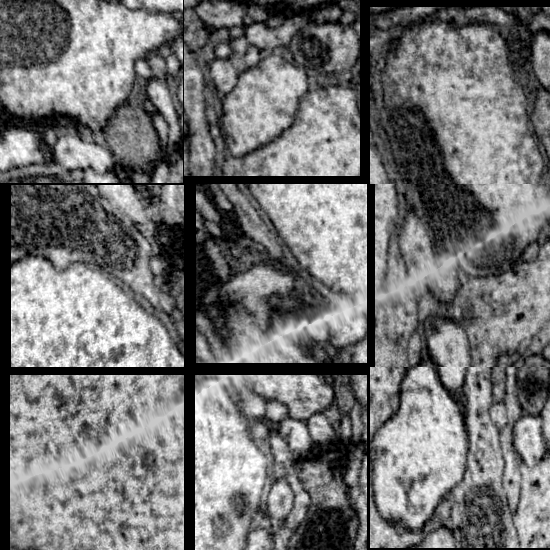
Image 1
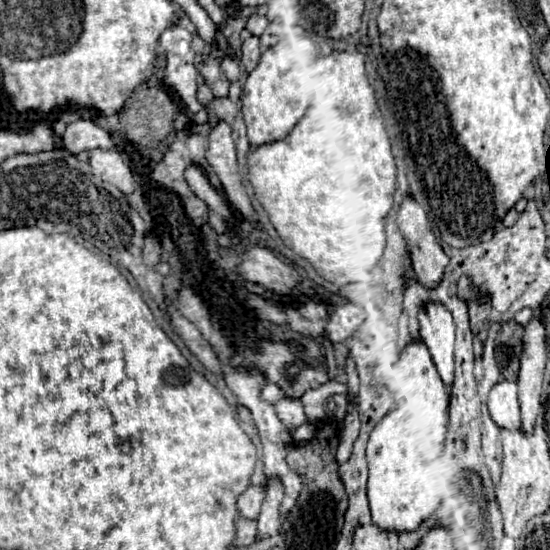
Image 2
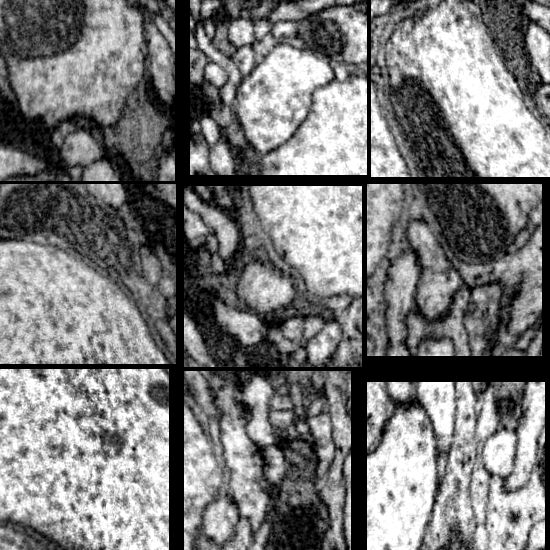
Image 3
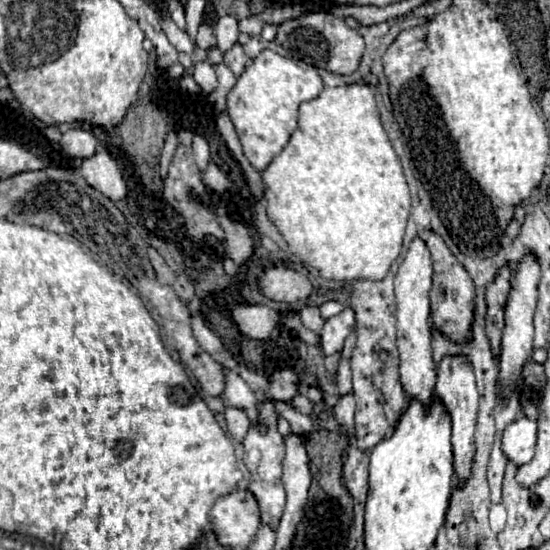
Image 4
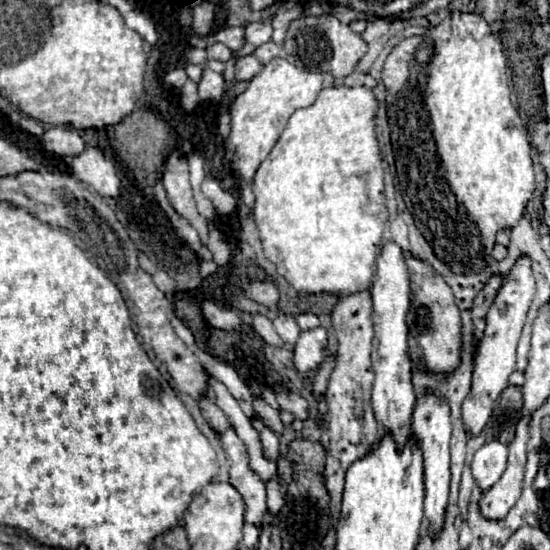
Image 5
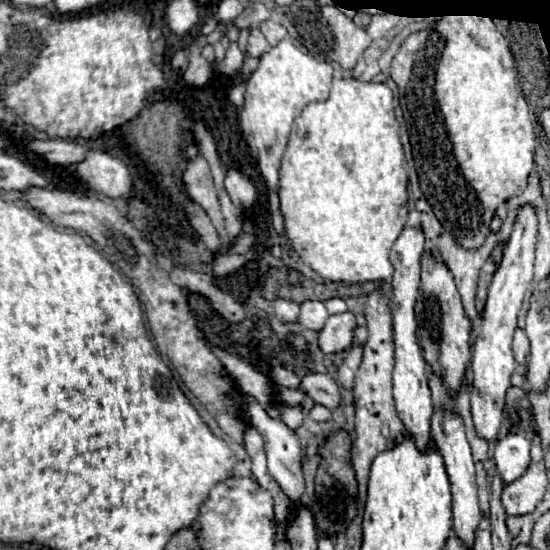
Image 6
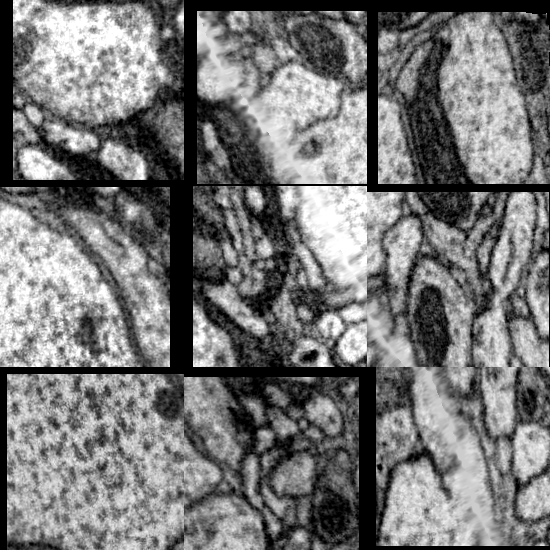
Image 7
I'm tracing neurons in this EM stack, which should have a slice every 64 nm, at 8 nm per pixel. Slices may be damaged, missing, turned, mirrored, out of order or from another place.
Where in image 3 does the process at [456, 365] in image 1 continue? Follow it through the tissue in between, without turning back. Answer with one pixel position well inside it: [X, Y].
[435, 388]

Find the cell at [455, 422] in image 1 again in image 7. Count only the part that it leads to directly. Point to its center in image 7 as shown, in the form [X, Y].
[427, 537]

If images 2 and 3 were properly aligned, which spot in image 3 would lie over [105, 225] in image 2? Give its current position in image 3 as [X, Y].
[101, 244]

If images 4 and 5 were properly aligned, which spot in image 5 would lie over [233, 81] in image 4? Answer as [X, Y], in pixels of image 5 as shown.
[239, 91]

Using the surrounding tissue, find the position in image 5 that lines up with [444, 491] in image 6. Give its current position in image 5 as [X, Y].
[418, 503]

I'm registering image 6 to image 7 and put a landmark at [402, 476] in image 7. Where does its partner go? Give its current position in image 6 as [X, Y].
[385, 469]

